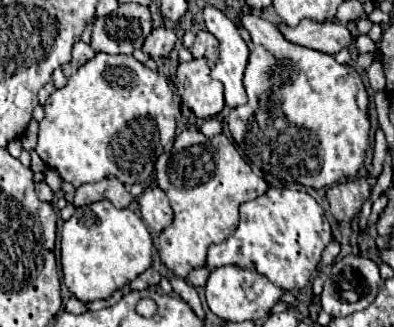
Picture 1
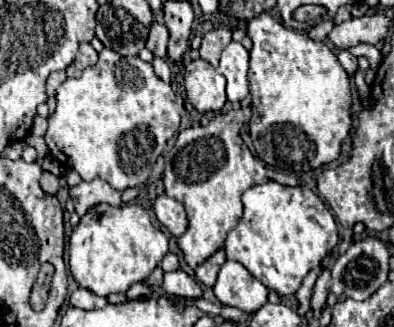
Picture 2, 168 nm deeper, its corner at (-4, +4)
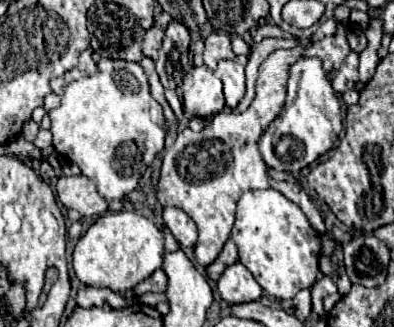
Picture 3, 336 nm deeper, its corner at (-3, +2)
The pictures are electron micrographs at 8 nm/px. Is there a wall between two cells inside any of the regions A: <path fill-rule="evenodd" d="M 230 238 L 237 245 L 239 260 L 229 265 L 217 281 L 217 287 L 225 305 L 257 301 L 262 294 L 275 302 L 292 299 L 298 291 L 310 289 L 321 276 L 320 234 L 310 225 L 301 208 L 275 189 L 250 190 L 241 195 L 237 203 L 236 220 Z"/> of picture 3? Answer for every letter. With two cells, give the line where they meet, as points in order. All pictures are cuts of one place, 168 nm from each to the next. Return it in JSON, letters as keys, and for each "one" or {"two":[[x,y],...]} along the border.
{"A":{"two":[[238,261],[252,274],[261,287],[263,294]]}}

